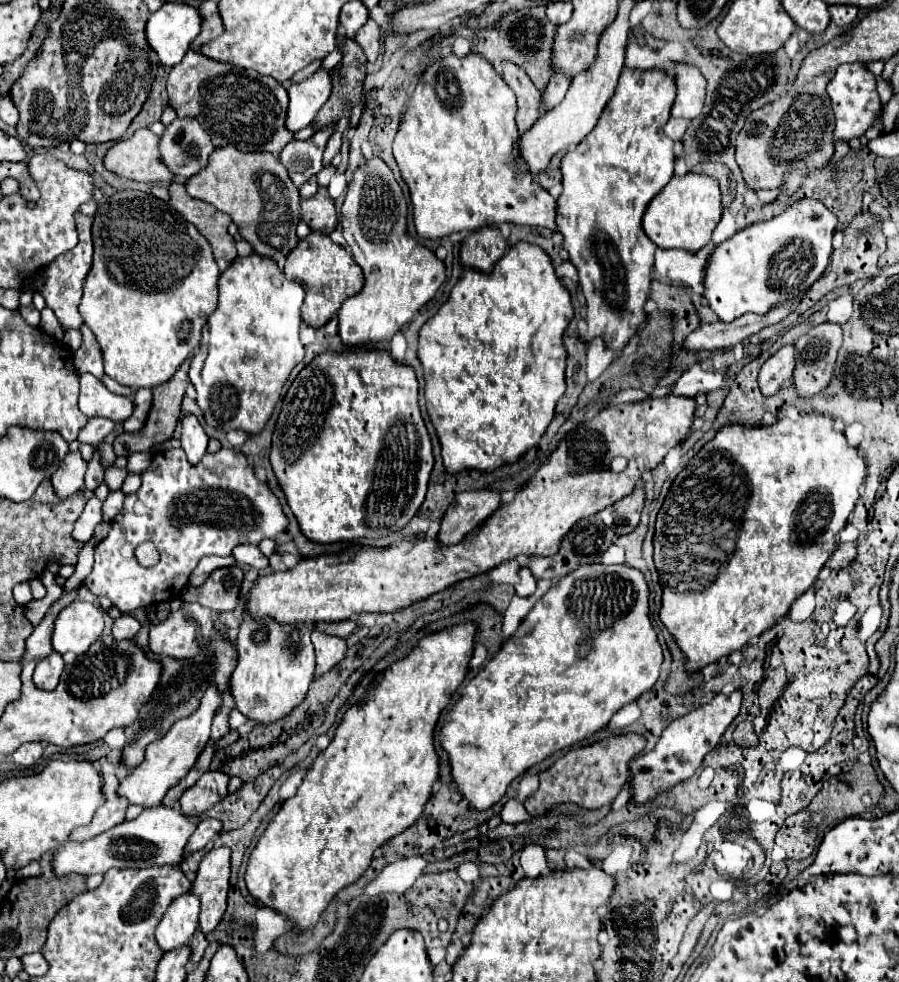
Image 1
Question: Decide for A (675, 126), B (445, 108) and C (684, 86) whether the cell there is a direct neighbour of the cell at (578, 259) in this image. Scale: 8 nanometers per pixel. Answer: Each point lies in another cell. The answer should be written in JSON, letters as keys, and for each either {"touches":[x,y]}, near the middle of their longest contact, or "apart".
{"A":{"touches":[665,133]},"B":{"touches":[555,215]},"C":{"touches":[676,92]}}

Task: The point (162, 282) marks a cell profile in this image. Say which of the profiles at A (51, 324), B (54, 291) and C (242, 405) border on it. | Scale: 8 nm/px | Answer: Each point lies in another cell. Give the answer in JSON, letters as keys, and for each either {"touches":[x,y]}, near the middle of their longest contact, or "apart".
{"A":"apart","B":{"touches":[87,273]},"C":{"touches":[217,300]}}

